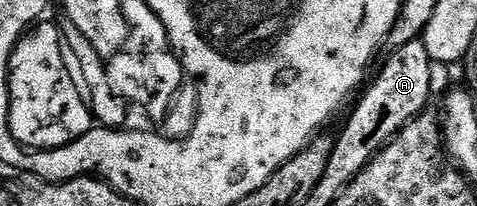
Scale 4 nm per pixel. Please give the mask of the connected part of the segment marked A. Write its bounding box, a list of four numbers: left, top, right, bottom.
[326,39,435,176]

